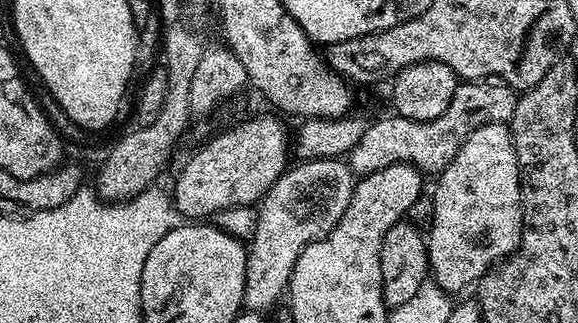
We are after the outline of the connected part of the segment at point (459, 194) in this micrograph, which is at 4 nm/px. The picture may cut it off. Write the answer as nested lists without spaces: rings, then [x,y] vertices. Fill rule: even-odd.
[[[488,123],[484,127],[476,127],[476,131],[472,131],[472,135],[468,135],[468,139],[464,139],[464,143],[458,154],[452,159],[452,163],[448,163],[446,170],[437,174],[436,181],[438,181],[438,186],[434,189],[434,214],[430,217],[430,233],[428,229],[425,234],[430,273],[433,284],[440,286],[448,294],[457,295],[465,285],[473,286],[495,265],[517,253],[518,244],[522,242],[522,182],[518,176],[518,156],[516,155],[516,147],[512,143],[509,124]]]

